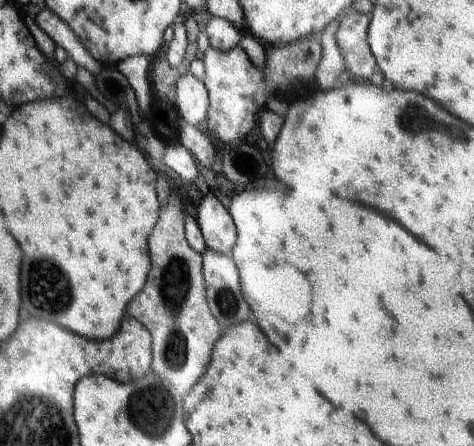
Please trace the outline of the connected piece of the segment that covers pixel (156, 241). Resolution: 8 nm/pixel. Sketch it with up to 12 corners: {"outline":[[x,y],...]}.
{"outline":[[170,192],[151,268],[126,307],[152,339],[150,371],[179,392],[225,328]]}

